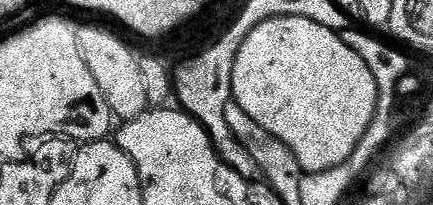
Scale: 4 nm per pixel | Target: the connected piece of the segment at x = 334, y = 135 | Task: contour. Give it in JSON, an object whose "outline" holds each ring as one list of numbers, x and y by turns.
{"outline":[[304,17,269,19,261,23,256,29,252,29,252,33,248,33,244,45,240,45,238,50,238,56,234,62,234,72,232,73,232,85,234,86,233,102,238,103,240,109,244,109,244,113,248,113,248,117,252,117,252,121,256,121,256,125,260,125,265,131,272,133,272,137,284,141,284,145,288,145,288,149,292,149,296,161,300,161,303,172,306,173,327,171,344,161,348,161,348,157,352,157,354,150,363,146,366,132,370,130,370,125,374,121,374,114,380,109,378,86,374,80,372,69,368,69,368,65,364,65,361,57,344,42,339,32,324,29,324,25,316,25,316,21,308,21]]}

